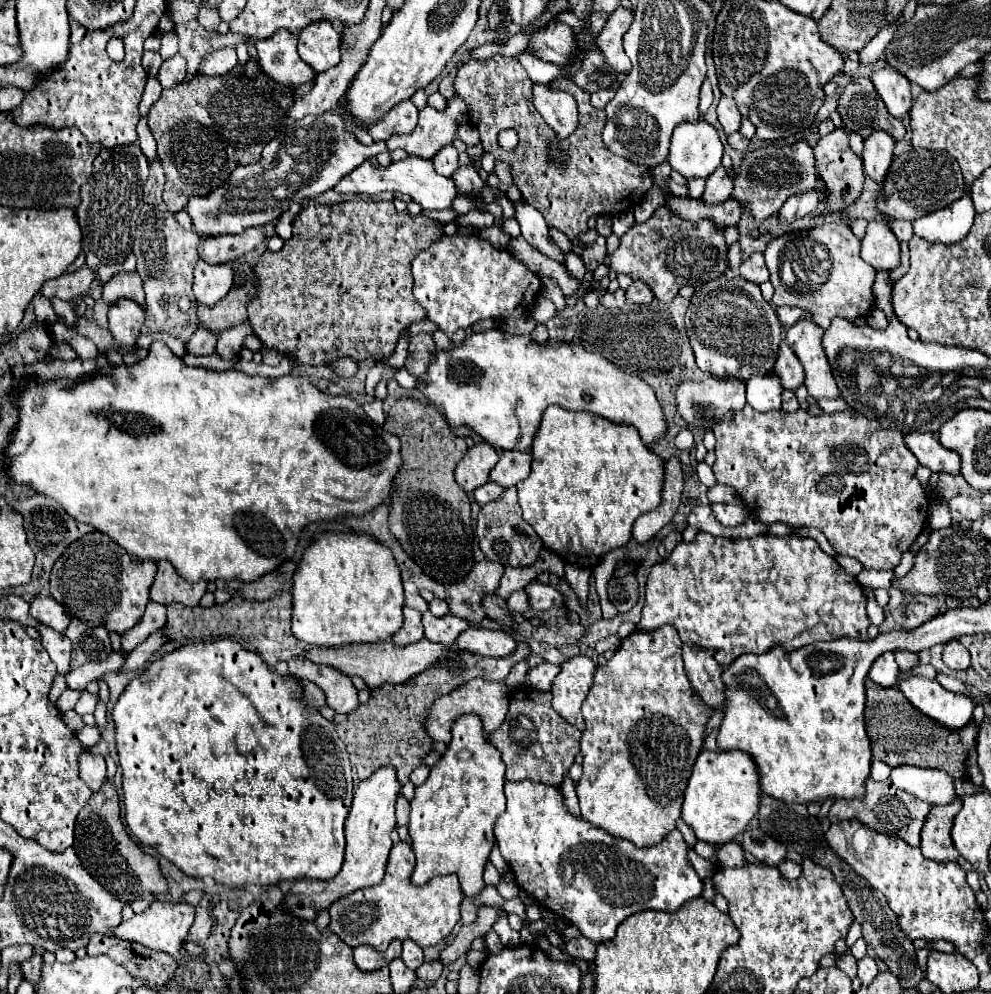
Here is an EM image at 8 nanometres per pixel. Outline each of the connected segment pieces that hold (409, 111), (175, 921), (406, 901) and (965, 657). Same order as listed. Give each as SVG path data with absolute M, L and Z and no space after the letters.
M402 101L394 105L382 119L370 123L368 133L374 141L386 141L398 133L412 133L418 123L418 109L412 101Z
M154 901L144 913L134 915L130 921L122 921L120 927L114 929L114 936L122 937L126 941L148 945L148 947L158 949L158 951L164 951L164 953L172 955L176 961L180 961L180 957L182 957L182 953L180 953L182 951L182 943L184 943L192 923L194 923L194 907L192 905Z
M394 843L382 883L344 895L328 907L330 929L350 947L370 945L380 953L384 953L394 939L412 939L422 949L444 941L460 919L462 891L458 887L458 877L444 875L422 887L414 887L410 883L412 869L414 853L410 851L410 843Z
M950 641L950 643L944 645L942 659L944 659L944 663L950 669L962 669L962 671L966 671L970 667L970 653L958 641Z

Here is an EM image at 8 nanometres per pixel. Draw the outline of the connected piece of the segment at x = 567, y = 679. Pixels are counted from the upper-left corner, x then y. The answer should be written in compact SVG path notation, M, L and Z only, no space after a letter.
M576 655L562 665L562 671L552 683L552 707L578 729L584 729L584 717L580 713L580 707L594 683L594 673L594 661L586 655Z

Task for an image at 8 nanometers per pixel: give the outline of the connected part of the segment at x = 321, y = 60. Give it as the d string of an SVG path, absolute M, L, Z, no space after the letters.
M314 21L298 33L298 55L318 73L340 63L338 31L330 21Z

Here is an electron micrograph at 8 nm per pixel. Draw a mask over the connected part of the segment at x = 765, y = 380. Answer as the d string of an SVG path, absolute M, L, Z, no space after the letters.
M774 375L750 377L746 381L746 401L756 411L778 411L782 403L782 385Z

